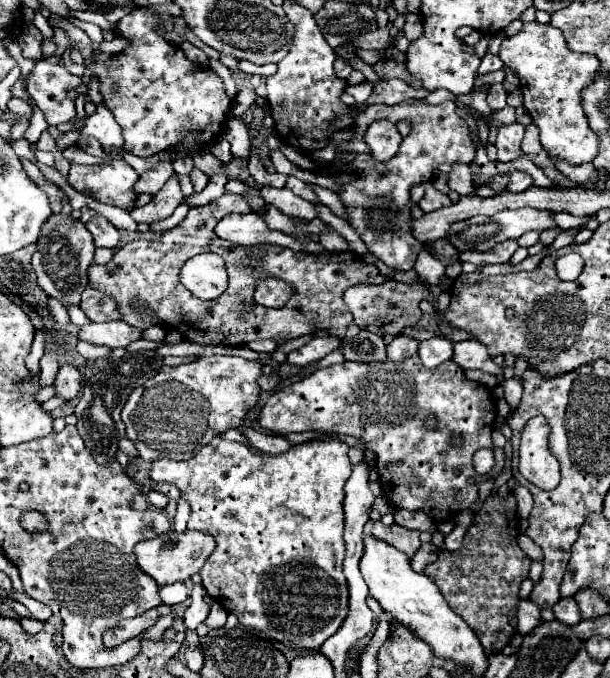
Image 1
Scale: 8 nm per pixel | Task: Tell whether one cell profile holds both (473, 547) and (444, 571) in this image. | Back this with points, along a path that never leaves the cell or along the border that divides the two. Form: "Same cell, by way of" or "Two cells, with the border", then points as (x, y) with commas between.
Same cell, by way of (444, 569)

